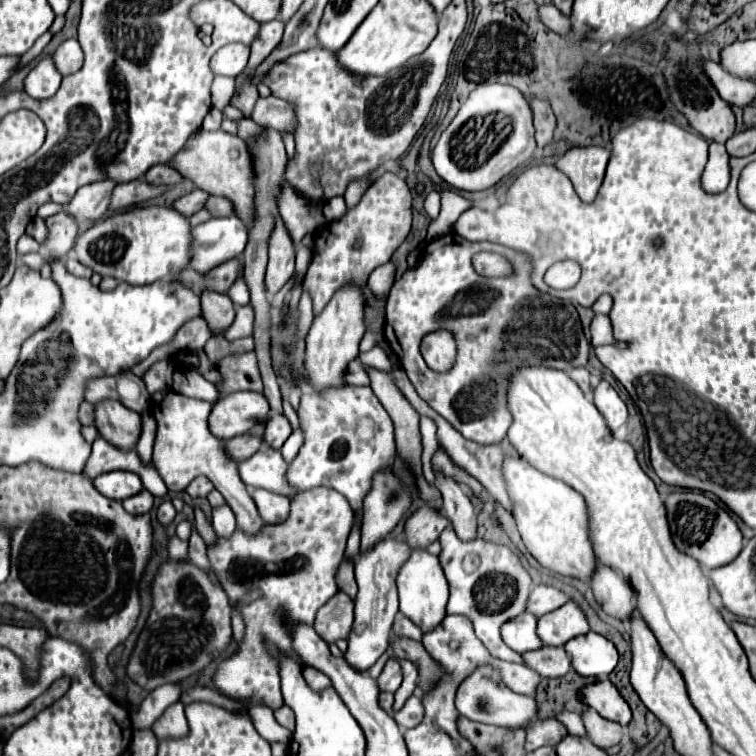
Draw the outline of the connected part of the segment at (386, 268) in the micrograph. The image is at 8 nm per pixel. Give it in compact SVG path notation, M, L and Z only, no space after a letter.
M393 263L381 265L377 267L371 275L369 275L369 289L379 293L379 295L387 295L391 285L393 285L393 277L395 277L395 267Z

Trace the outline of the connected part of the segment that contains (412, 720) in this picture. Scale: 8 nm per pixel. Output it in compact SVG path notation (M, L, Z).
M411 695L411 697L407 699L407 703L403 705L403 709L393 715L393 719L395 719L401 727L415 727L415 725L419 725L421 719L423 719L421 699L415 697L415 695Z

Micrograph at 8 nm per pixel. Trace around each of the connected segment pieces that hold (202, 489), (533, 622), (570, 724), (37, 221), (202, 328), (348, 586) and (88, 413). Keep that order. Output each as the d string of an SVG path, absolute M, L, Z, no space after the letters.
M197 477L197 479L193 479L191 483L189 483L189 487L185 489L191 497L207 497L207 493L209 491L213 491L213 485L211 485L211 481L207 479L207 477Z
M523 613L521 617L507 621L501 635L503 641L517 653L527 653L543 647L543 641L539 641L537 635L537 617L533 613Z
M561 711L555 715L555 719L559 723L565 725L565 729L571 733L571 735L577 735L577 737L585 737L585 727L583 727L583 721L577 713L571 713L571 711Z
M35 217L35 219L29 223L27 233L29 233L33 239L37 239L39 243L43 243L43 241L45 241L45 237L47 237L47 227L45 227L45 221L43 221L41 217Z
M199 317L199 319L193 319L193 321L185 323L179 329L179 333L177 333L177 337L175 337L171 347L179 347L179 349L203 349L205 341L209 341L211 335L213 335L211 327L207 325L205 319Z
M345 561L339 565L339 571L337 571L337 585L341 591L345 591L349 597L357 597L357 583L355 583L355 577L353 577L353 561Z
M84 401L78 412L78 418L83 426L94 423L94 405Z

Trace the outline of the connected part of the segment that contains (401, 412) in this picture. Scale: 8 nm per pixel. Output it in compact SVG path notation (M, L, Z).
M369 369L369 377L371 377L371 389L373 389L373 393L379 397L381 405L385 407L385 411L387 411L389 417L393 419L397 451L399 451L399 455L401 455L405 461L411 463L411 467L413 467L413 471L415 471L415 475L417 475L417 485L419 485L421 497L423 497L425 501L435 501L435 499L439 499L437 487L427 485L425 479L423 479L423 475L421 475L421 449L423 449L423 447L421 447L421 435L419 435L419 415L417 415L415 409L407 403L407 399L399 393L399 389L395 387L395 383L393 383L393 379L391 379L389 373L377 371L377 369Z

